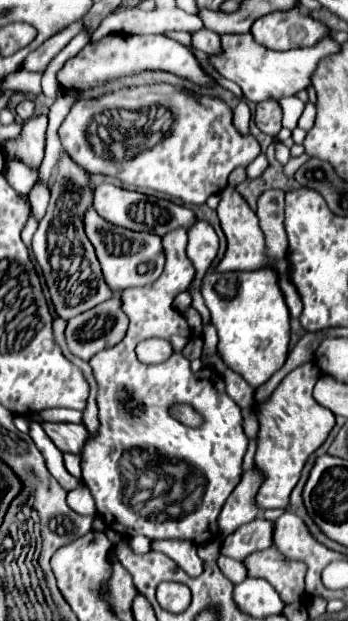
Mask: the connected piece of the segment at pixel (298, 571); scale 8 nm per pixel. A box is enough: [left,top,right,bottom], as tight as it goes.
[244,548,306,604]

